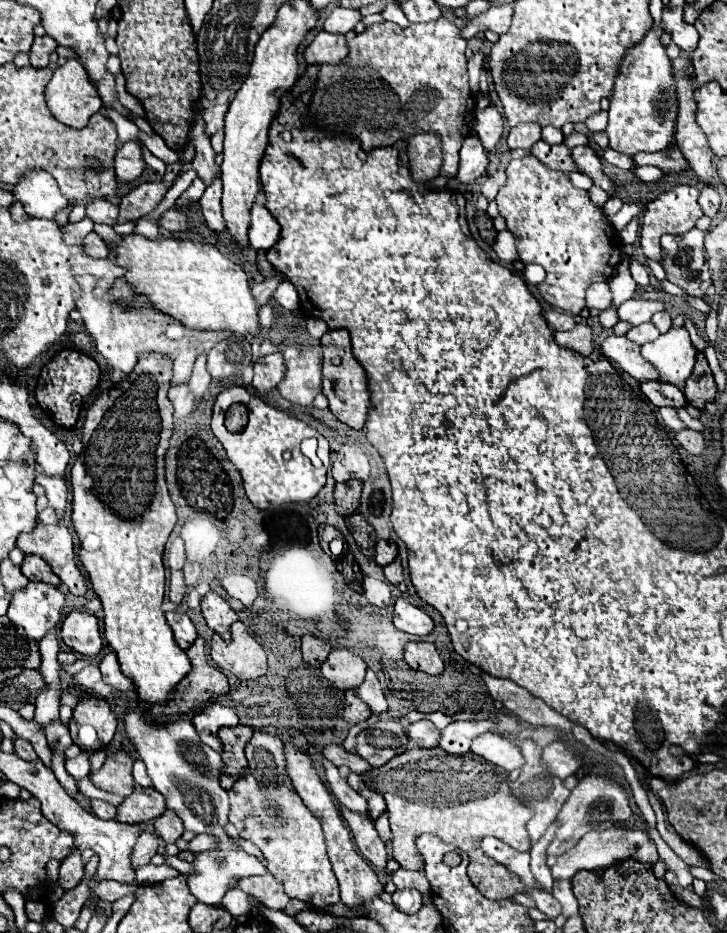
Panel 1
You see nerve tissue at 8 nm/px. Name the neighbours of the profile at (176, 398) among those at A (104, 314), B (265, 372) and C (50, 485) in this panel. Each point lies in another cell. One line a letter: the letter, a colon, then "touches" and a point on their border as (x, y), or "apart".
A: touches (179, 385)
B: apart
C: apart

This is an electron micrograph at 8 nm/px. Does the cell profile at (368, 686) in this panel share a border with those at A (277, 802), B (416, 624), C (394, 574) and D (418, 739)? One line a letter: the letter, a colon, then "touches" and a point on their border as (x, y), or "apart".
A: apart
B: apart
C: apart
D: apart

